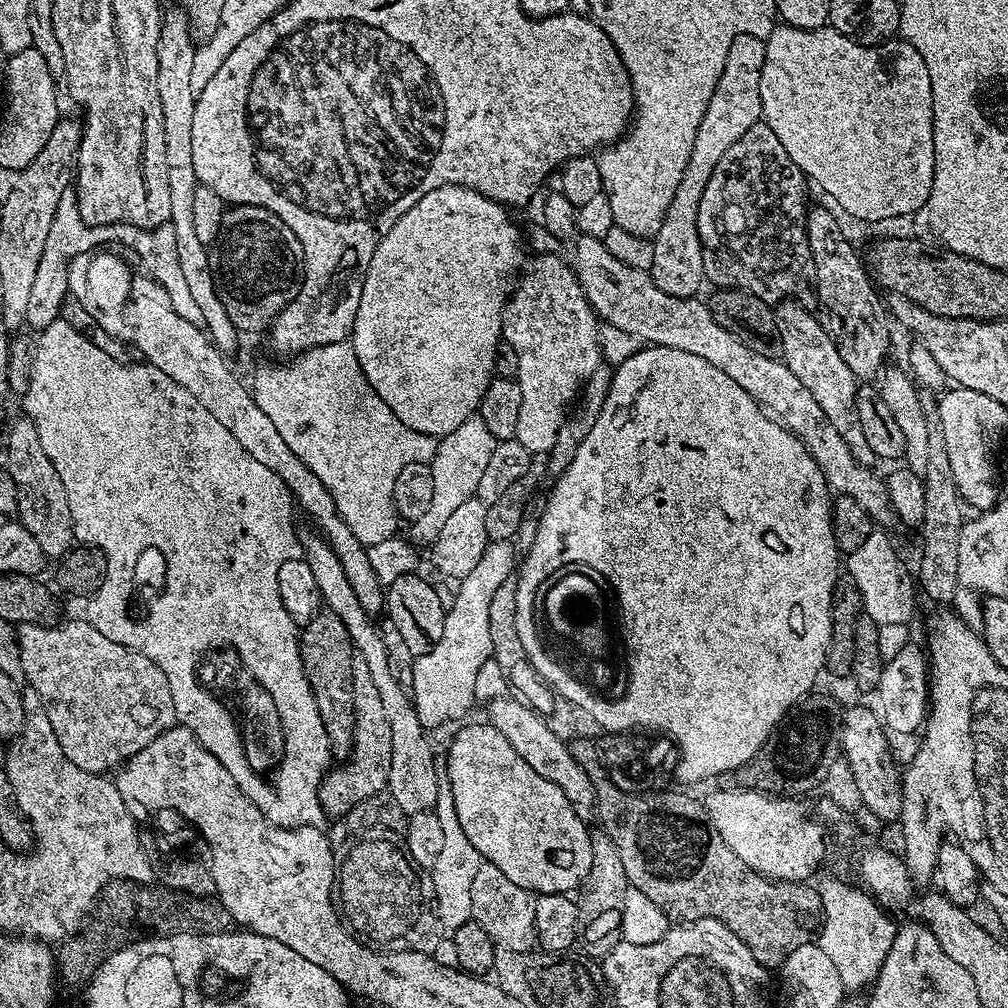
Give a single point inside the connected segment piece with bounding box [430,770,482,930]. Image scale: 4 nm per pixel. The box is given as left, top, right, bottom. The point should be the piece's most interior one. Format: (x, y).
(453, 874)

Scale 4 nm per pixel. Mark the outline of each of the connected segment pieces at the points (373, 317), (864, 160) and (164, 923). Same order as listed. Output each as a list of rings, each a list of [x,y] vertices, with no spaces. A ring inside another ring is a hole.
[[[447,184],[438,190],[430,190],[430,194],[426,194],[413,208],[406,210],[406,214],[402,214],[402,218],[394,222],[390,234],[386,234],[382,242],[378,242],[374,258],[370,258],[370,266],[366,270],[362,286],[362,302],[358,302],[358,314],[354,318],[350,343],[358,358],[358,366],[362,366],[362,374],[366,374],[366,382],[370,382],[378,398],[382,398],[382,402],[386,402],[386,406],[390,406],[390,410],[398,414],[402,426],[418,430],[418,434],[439,438],[458,430],[462,422],[477,415],[482,394],[486,394],[488,384],[494,378],[496,351],[502,343],[504,330],[504,306],[508,302],[514,277],[522,268],[522,260],[520,264],[522,232],[521,229],[520,232],[516,229],[516,224],[508,217],[508,212],[509,209],[505,205],[486,198],[472,188],[464,188],[460,184]]]
[[[783,22],[777,23],[772,29],[764,40],[764,45],[766,62],[762,62],[760,87],[762,120],[770,126],[770,130],[774,130],[774,134],[778,134],[778,142],[782,142],[786,154],[790,154],[792,161],[804,171],[805,177],[815,187],[817,184],[845,217],[853,216],[856,220],[869,220],[870,223],[876,224],[879,220],[896,220],[899,216],[911,217],[915,214],[926,202],[926,198],[930,198],[930,186],[934,186],[934,110],[930,90],[930,70],[926,70],[926,58],[922,58],[922,54],[918,54],[914,46],[899,38],[886,40],[876,47],[854,42],[830,26],[814,30],[798,30]]]
[[[112,880],[105,884],[103,891],[97,897],[97,902],[89,916],[81,925],[81,930],[75,935],[65,939],[56,950],[57,971],[70,984],[85,983],[90,980],[102,961],[110,954],[117,952],[122,945],[131,941],[131,934],[127,932],[135,920],[145,924],[148,930],[162,936],[173,936],[178,933],[220,934],[229,931],[233,927],[232,915],[226,910],[226,906],[216,898],[186,898],[183,892],[171,892],[169,888],[154,884],[138,885],[132,880]]]

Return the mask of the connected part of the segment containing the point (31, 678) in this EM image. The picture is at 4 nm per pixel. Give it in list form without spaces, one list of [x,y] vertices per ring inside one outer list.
[[[87,619],[66,620],[16,628],[26,684],[42,698],[62,754],[82,770],[108,774],[177,723],[170,682],[146,654],[110,642]]]

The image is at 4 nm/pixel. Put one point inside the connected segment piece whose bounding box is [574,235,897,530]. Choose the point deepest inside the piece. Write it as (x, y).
(622, 296)

